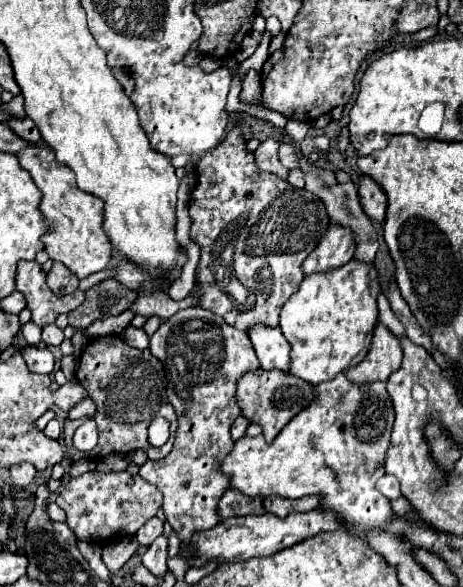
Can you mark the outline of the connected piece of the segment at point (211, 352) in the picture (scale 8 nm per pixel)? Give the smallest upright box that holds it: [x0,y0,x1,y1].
[138,307,260,541]

